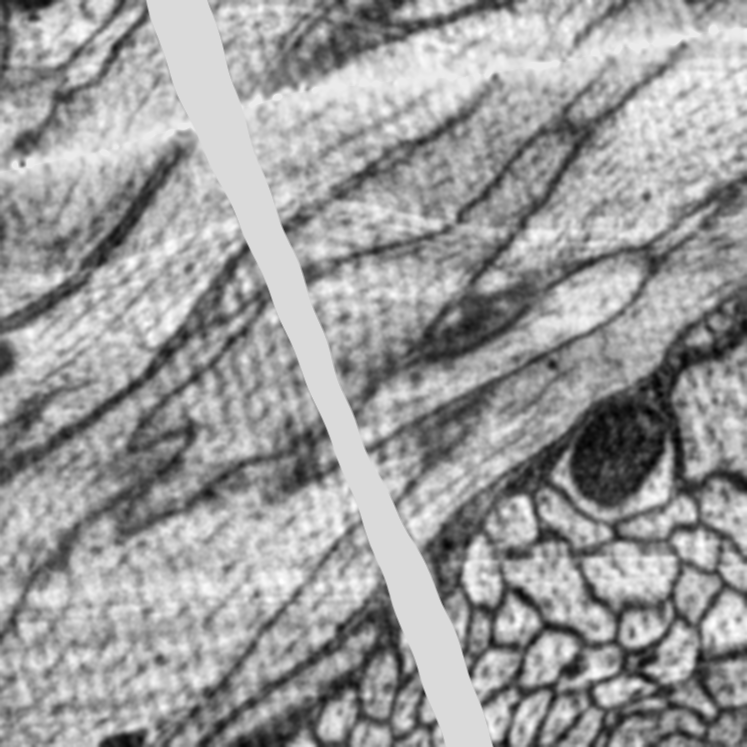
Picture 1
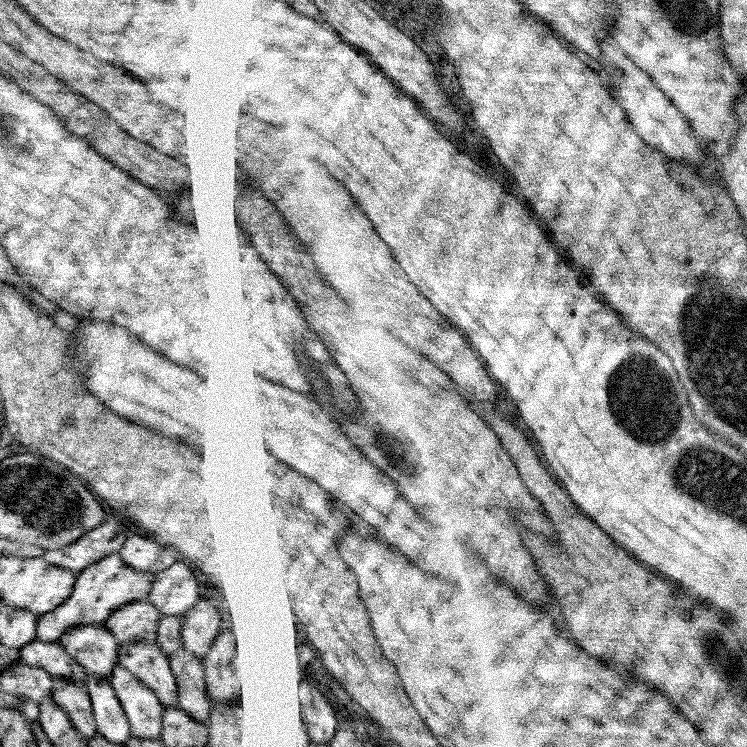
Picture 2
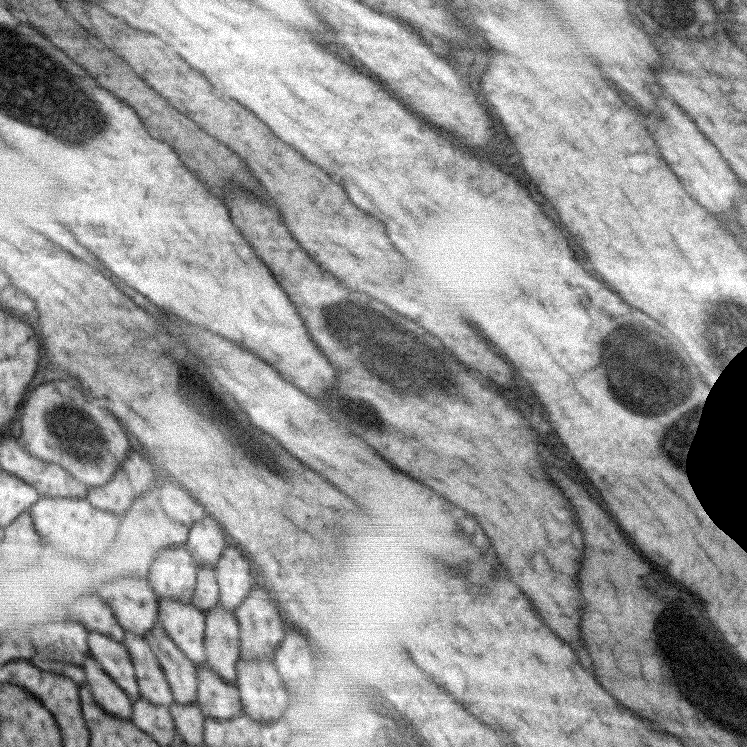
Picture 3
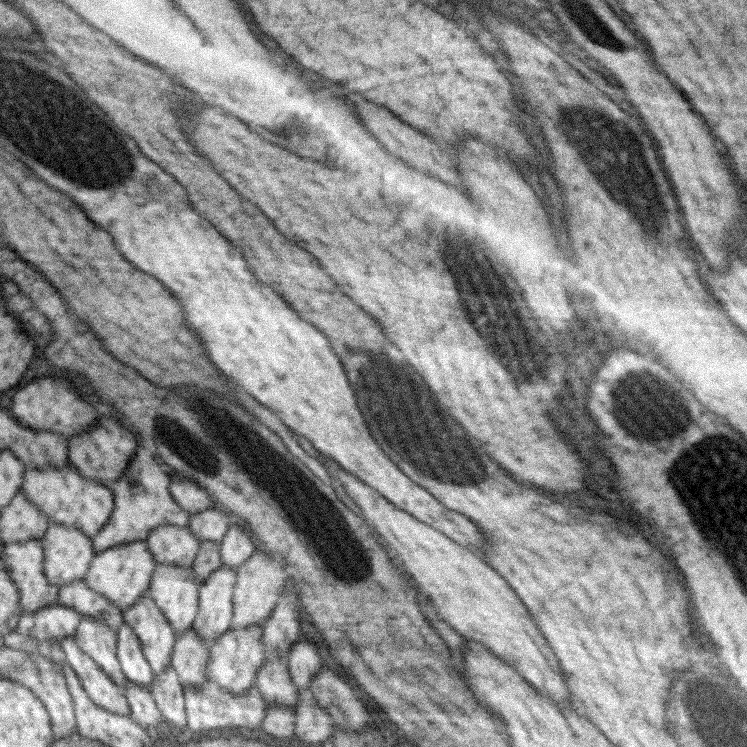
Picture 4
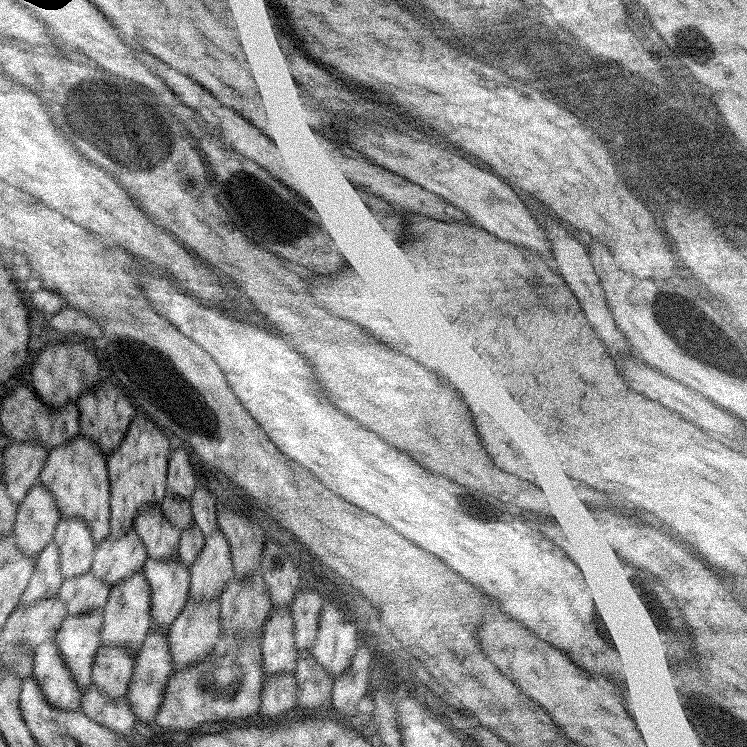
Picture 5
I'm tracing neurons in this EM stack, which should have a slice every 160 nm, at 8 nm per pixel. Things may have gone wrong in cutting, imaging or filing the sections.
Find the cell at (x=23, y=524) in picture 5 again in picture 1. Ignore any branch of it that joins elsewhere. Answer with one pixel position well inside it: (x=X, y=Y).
(x=691, y=592)

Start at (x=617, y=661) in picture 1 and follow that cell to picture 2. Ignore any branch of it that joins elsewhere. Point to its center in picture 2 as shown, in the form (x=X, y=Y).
(x=43, y=653)

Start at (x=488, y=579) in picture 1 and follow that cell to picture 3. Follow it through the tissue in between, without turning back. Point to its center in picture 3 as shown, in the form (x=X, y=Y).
(x=206, y=541)

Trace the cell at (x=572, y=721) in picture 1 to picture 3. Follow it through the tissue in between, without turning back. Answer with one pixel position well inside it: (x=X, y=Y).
(x=114, y=658)

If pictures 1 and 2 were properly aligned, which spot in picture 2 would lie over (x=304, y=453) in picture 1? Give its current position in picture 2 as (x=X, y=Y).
(x=390, y=497)

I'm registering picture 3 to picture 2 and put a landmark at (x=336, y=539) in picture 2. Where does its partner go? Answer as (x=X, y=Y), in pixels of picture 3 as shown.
(x=290, y=501)

